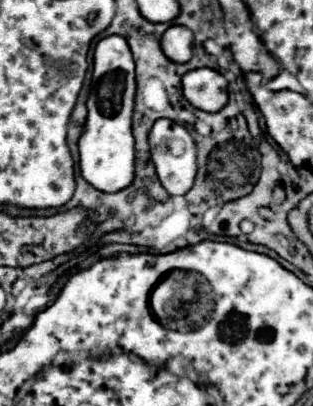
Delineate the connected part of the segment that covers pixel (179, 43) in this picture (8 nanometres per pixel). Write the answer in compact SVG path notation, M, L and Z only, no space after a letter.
M171 25L161 39L163 53L175 63L187 63L193 55L193 33L183 25Z

